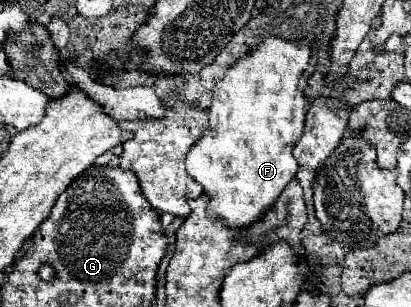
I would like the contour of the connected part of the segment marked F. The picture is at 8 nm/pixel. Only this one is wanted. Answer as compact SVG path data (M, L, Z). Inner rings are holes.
M316 25L306 37L294 41L264 37L262 43L248 55L240 57L212 89L212 105L208 109L210 125L206 133L190 147L186 169L190 177L204 187L204 193L208 193L210 209L224 217L228 227L248 227L258 221L276 203L282 189L298 171L298 163L292 157L292 147L304 131L304 115L308 105L304 89L318 61L316 47L322 37L322 29L324 25Z

